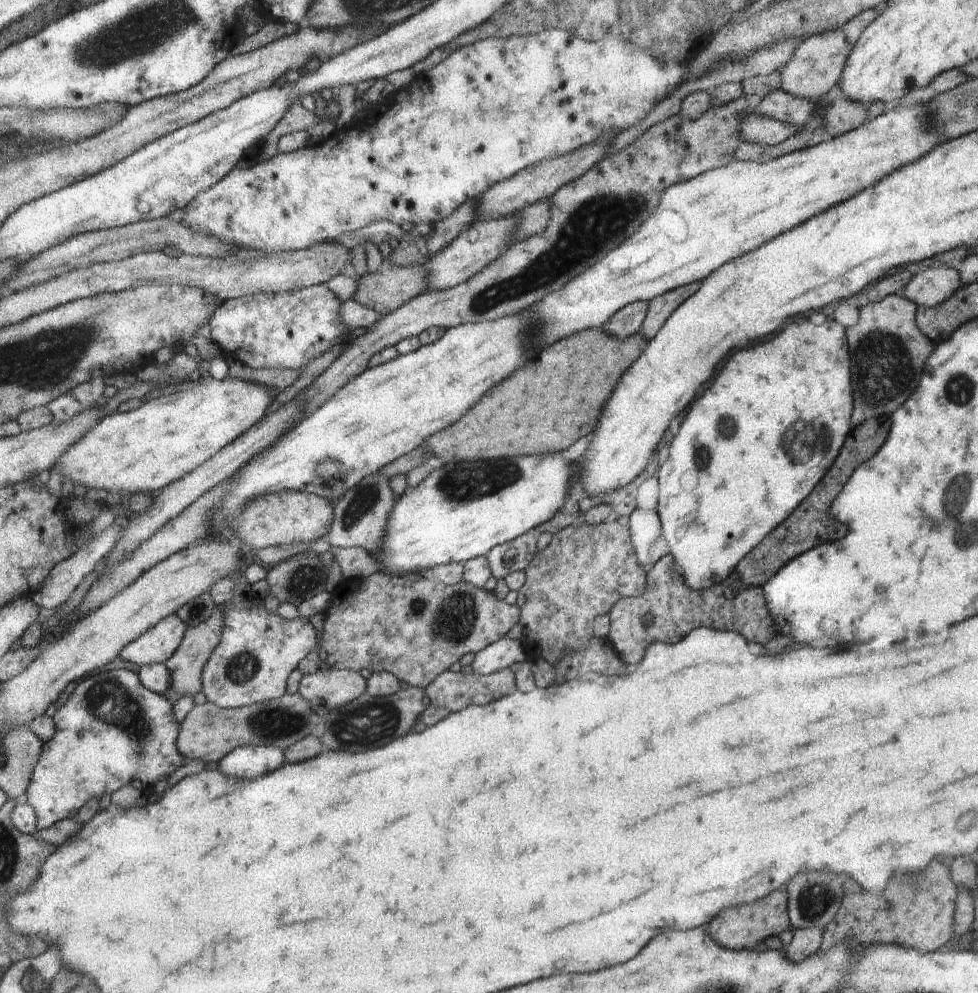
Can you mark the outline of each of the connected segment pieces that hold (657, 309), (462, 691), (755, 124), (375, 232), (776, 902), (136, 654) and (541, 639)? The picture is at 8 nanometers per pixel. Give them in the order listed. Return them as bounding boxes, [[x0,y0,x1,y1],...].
[[641,282,701,341],[425,668,516,713],[741,113,802,145],[329,220,405,250],[706,887,790,951],[121,614,189,667],[517,520,648,664]]

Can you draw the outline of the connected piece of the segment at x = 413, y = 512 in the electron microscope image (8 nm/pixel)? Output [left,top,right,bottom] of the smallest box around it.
[378,454,574,576]

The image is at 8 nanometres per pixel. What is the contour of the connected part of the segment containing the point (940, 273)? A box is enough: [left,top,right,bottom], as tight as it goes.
[900,266,961,307]

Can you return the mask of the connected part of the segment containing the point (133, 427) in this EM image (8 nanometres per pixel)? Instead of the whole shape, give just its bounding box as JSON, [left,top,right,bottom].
[57,375,279,499]

